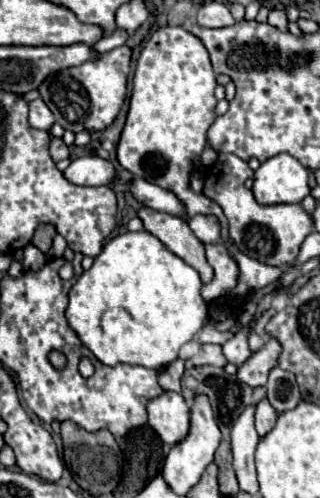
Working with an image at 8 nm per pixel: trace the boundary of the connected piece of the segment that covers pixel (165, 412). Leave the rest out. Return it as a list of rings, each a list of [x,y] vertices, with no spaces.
[[[164,392],[148,404],[148,424],[162,436],[162,442],[174,446],[188,436],[190,408],[182,394]]]

